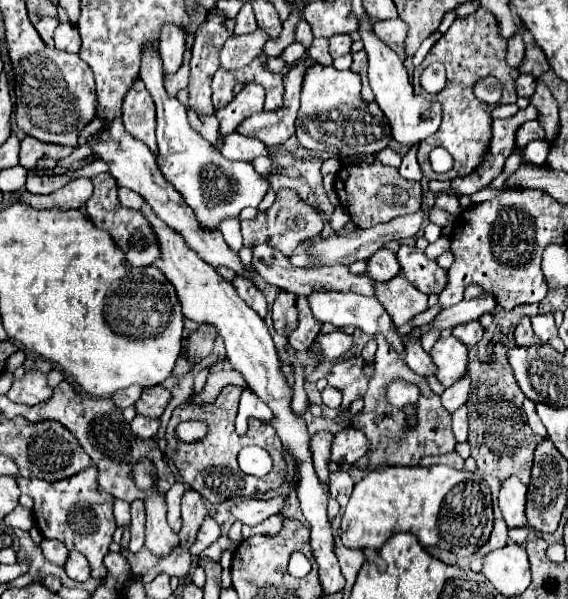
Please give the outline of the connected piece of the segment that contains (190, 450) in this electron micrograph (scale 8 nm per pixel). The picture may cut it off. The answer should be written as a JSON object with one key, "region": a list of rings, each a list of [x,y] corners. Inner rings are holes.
{"region":[[[225,386],[219,396],[215,398],[215,402],[211,404],[193,404],[193,402],[183,402],[173,410],[173,416],[169,420],[167,426],[167,450],[165,454],[173,460],[173,464],[177,466],[179,474],[183,476],[185,484],[189,484],[193,490],[197,490],[205,500],[217,504],[217,502],[225,502],[231,498],[247,498],[253,496],[257,492],[263,490],[273,490],[279,488],[285,480],[285,460],[283,460],[283,446],[279,436],[275,434],[275,430],[271,426],[261,424],[259,420],[251,418],[249,420],[249,430],[245,436],[237,436],[235,434],[235,416],[237,416],[237,404],[239,404],[239,396],[241,396],[241,388],[239,386]],[[185,420],[201,420],[207,424],[207,436],[199,442],[181,442],[175,436],[175,428],[185,422]],[[249,444],[257,444],[261,448],[265,448],[271,458],[273,458],[273,470],[267,474],[267,478],[257,478],[257,476],[249,476],[243,474],[239,464],[237,464],[237,454],[243,446]]]}

